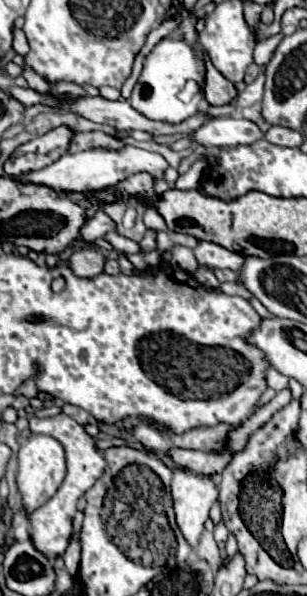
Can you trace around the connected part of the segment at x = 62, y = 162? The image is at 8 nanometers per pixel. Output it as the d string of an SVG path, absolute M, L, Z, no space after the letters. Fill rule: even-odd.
M124 145L122 149L88 149L78 153L64 153L52 165L40 171L32 171L28 175L20 175L18 179L48 185L58 191L96 191L96 189L116 185L134 173L150 173L154 179L162 179L166 169L168 169L168 163L162 155L150 153L132 145Z

